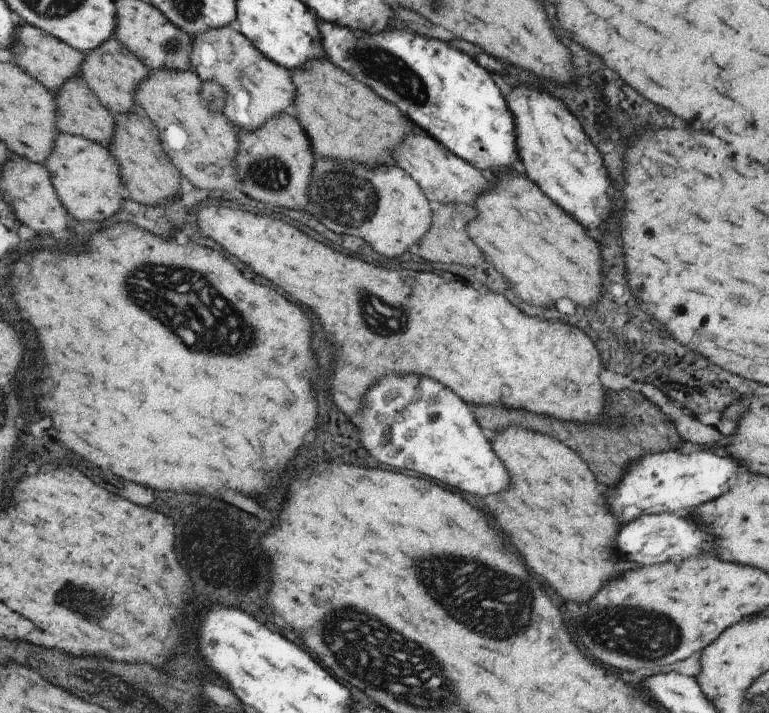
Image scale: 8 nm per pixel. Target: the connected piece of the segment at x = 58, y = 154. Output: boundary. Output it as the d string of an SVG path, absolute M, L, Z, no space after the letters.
M58 132L57 138L53 138L51 156L47 156L44 162L59 202L75 220L101 222L119 210L122 200L119 194L122 185L119 166L104 144Z

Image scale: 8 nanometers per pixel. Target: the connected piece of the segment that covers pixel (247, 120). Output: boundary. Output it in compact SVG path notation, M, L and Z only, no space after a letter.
M229 25L221 28L209 28L209 30L193 35L189 62L192 70L202 82L217 82L225 90L227 98L223 102L223 115L237 130L251 132L251 130L257 130L259 126L263 126L267 120L275 118L281 112L291 113L295 88L291 84L288 69L271 62L256 50L246 36L235 31Z

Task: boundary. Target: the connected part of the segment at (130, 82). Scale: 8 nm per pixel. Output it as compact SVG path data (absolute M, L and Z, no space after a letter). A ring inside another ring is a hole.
M111 38L83 56L78 72L89 90L99 100L99 104L102 104L103 108L113 115L137 112L137 106L133 102L133 90L143 78L147 78L150 71L150 68L137 60L137 57L127 47L117 39Z

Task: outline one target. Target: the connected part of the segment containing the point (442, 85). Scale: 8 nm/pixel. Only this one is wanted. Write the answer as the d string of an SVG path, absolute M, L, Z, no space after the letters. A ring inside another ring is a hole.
M316 15L314 17L317 30L319 30L319 36L321 36L321 48L325 56L335 66L341 68L343 72L347 72L349 76L355 74L353 78L359 80L359 82L363 82L363 84L367 84L375 94L379 94L379 96L385 98L387 102L395 104L395 106L399 108L399 114L405 117L414 128L425 131L431 138L434 138L439 144L442 144L451 154L455 154L455 156L458 156L461 160L465 160L465 162L468 162L477 170L501 172L501 170L509 168L509 166L517 160L517 152L515 152L515 122L513 122L513 116L511 116L511 112L505 108L505 100L503 100L501 92L497 90L497 86L493 84L491 76L489 76L481 66L477 66L467 54L457 52L457 50L449 50L449 48L447 48L443 42L439 42L439 40L427 40L427 38L423 38L423 36L419 36L419 34L413 34L413 32L409 32L409 30L403 30L403 28L399 28L399 30L389 30L389 32L375 32L375 34L371 36L371 34L367 34L367 32L361 32L361 34L359 34L359 32L345 30L343 26L337 26L337 24L327 24L327 22L323 22L323 20L317 18Z

